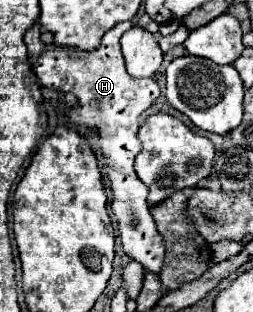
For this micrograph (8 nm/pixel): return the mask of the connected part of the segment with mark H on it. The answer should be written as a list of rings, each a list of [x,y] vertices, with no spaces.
[[[119,22],[119,26],[115,26],[103,36],[99,50],[87,54],[79,50],[59,50],[59,46],[45,48],[39,54],[39,58],[33,58],[31,68],[43,86],[61,92],[71,92],[77,96],[79,104],[71,108],[71,122],[99,130],[103,162],[113,188],[111,210],[119,222],[123,250],[133,260],[143,264],[145,270],[151,270],[159,276],[165,256],[165,244],[149,212],[147,186],[143,186],[143,182],[137,178],[133,160],[141,152],[141,142],[137,138],[139,116],[159,98],[161,90],[155,78],[133,78],[125,70],[119,40],[131,26],[131,22]]]

